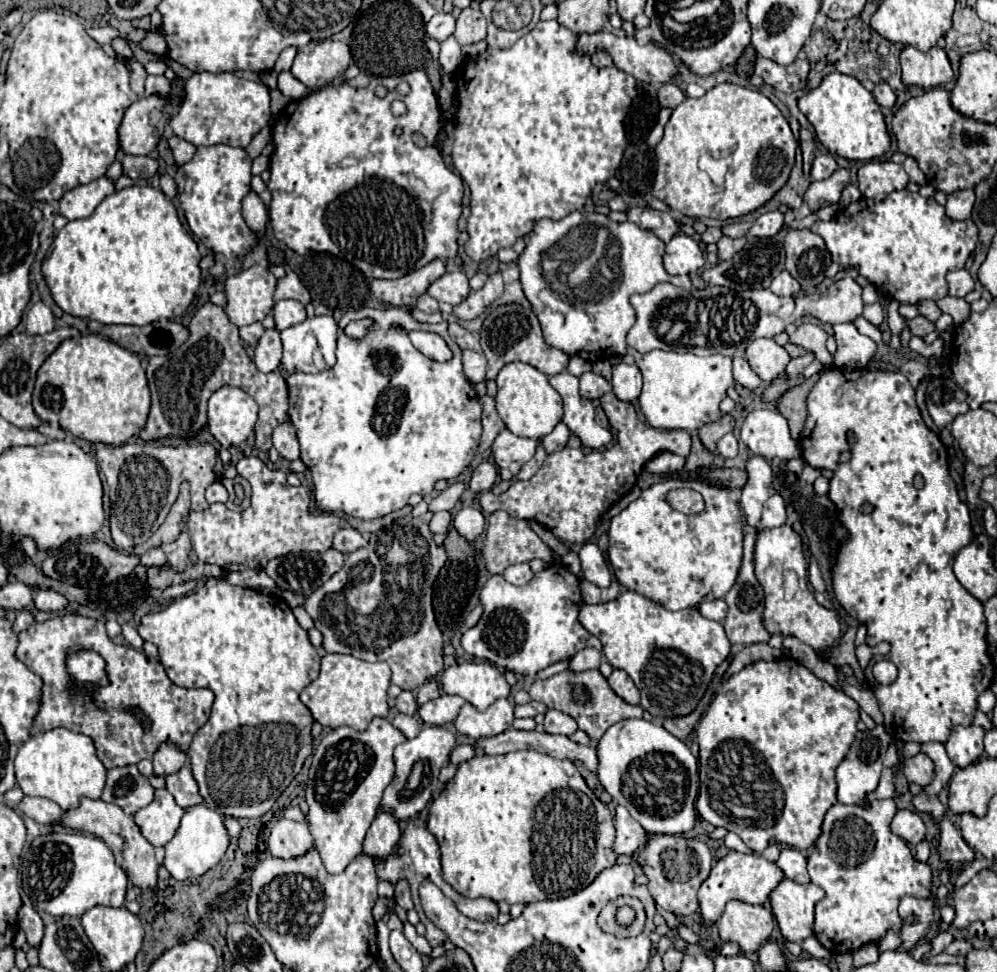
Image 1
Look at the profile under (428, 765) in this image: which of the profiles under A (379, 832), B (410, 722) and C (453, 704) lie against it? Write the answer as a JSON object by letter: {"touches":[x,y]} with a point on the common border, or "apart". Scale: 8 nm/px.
{"A":{"touches":[392,816]},"B":{"touches":[417,735]},"C":{"touches":[435,725]}}

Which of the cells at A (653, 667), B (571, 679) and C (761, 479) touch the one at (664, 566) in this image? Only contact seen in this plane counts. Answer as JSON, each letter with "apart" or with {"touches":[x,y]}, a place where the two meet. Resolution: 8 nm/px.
{"A":{"touches":[656,601]},"B":"apart","C":{"touches":[739,500]}}

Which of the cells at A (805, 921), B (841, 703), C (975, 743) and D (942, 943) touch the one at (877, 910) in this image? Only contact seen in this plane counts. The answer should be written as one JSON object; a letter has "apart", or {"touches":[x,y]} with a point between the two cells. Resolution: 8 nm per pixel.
{"A":{"touches":[816,902]},"B":{"touches":[821,826]},"C":"apart","D":"apart"}

